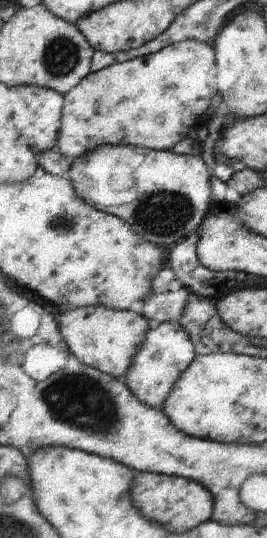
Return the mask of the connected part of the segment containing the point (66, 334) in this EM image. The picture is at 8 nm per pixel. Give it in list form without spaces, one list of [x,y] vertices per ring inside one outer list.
[[[97,305],[96,307],[79,307],[65,311],[57,321],[60,334],[68,349],[88,367],[96,368],[112,377],[124,379],[132,359],[152,324],[138,310],[115,310]]]

